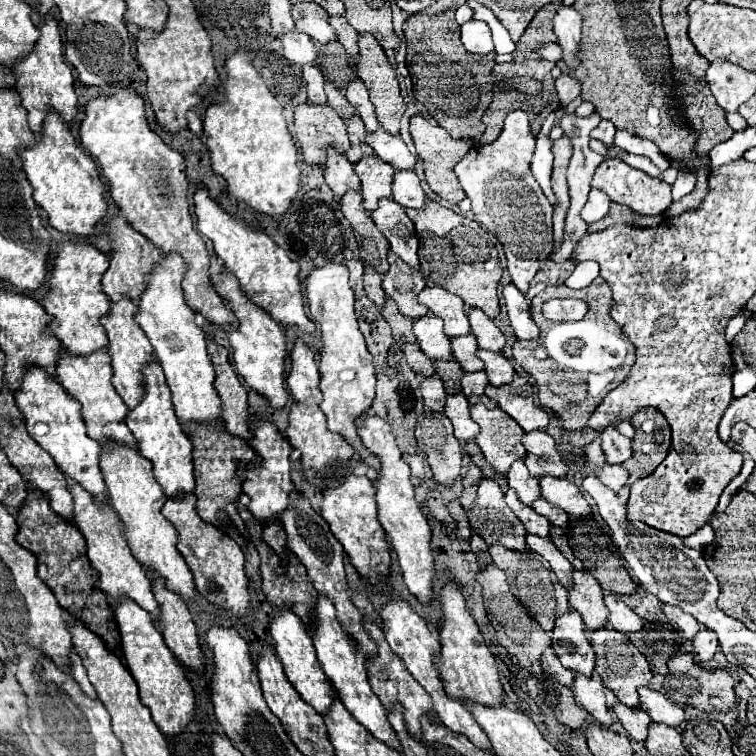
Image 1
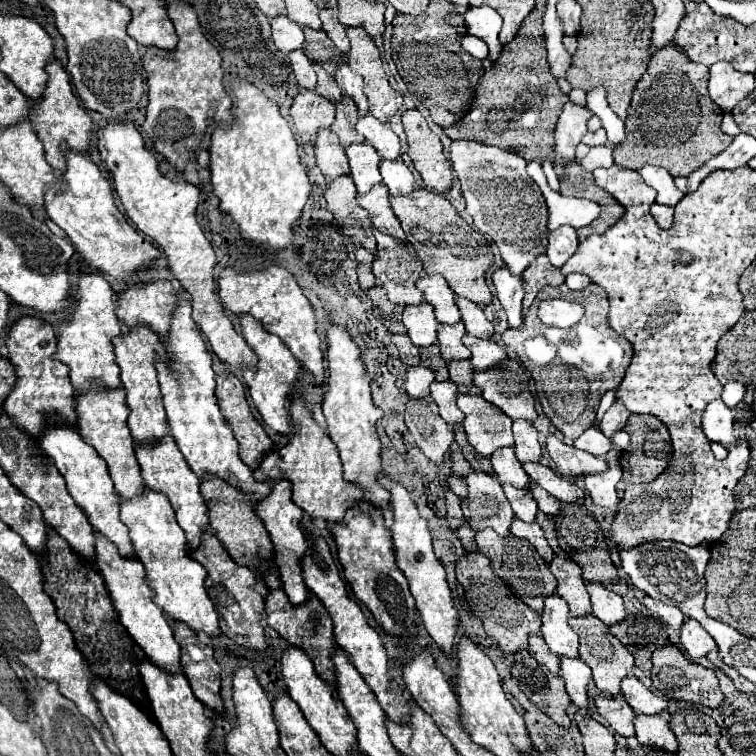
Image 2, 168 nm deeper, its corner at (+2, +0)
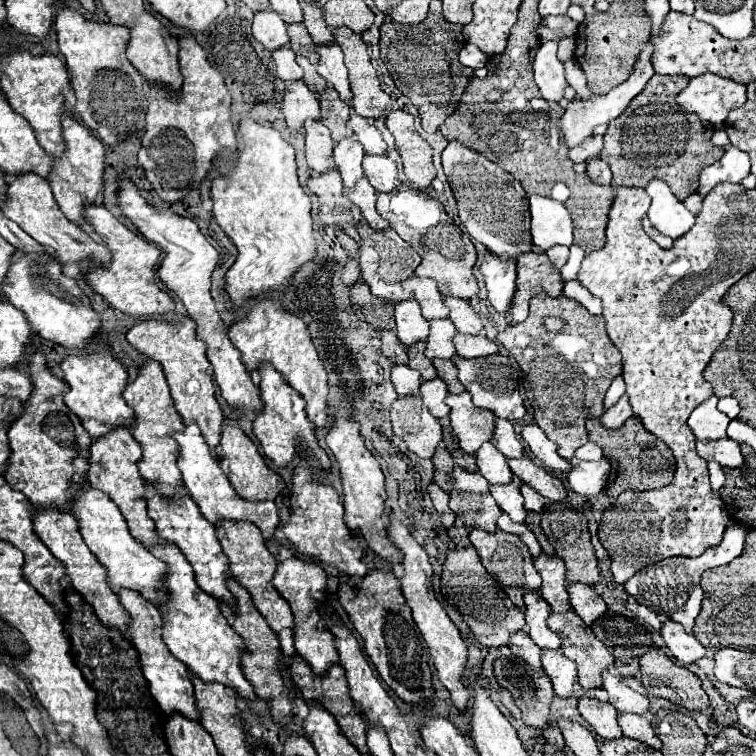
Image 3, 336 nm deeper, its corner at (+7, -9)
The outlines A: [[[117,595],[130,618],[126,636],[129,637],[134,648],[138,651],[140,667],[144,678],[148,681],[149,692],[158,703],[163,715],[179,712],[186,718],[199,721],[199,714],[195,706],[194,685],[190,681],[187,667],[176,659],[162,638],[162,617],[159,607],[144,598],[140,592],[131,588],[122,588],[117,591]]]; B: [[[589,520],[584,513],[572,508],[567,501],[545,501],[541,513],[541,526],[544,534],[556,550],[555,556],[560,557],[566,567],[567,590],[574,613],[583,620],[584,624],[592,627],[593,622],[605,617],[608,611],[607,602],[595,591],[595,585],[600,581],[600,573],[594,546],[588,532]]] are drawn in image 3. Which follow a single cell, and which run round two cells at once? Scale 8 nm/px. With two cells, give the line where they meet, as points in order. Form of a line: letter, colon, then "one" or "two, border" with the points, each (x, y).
A: one
B: two, border (567, 583), (579, 581), (594, 587)

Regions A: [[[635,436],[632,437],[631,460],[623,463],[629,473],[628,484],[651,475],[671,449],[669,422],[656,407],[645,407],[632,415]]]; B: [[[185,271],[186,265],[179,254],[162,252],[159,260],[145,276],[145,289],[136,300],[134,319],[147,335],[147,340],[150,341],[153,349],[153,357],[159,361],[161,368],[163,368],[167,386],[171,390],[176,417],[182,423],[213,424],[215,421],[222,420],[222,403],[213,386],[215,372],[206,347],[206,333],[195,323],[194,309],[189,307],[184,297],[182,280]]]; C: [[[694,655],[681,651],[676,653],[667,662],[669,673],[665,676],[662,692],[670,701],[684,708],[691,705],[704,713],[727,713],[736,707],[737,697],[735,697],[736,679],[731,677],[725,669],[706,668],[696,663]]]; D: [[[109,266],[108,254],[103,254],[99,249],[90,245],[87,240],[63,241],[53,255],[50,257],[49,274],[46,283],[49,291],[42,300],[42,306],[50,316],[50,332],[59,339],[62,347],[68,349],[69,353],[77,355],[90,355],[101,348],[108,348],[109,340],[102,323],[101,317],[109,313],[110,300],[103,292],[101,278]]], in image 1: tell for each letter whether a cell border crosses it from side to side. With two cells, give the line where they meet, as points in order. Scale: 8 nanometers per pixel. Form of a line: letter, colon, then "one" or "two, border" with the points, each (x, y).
A: one
B: one
C: one
D: one

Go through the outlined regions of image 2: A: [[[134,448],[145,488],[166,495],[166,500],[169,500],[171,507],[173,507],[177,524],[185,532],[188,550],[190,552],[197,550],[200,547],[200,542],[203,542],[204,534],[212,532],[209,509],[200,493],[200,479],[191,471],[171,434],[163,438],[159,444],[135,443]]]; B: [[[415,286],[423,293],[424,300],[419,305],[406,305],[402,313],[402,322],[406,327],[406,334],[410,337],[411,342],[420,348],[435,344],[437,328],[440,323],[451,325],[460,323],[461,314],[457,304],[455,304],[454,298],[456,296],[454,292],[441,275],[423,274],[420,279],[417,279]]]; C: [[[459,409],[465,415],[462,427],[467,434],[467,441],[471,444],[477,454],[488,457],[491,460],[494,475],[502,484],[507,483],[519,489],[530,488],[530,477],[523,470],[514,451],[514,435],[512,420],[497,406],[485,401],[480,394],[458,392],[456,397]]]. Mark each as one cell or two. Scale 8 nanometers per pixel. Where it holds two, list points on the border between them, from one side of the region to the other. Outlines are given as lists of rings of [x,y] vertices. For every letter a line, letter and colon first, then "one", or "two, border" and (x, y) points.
A: one
B: two, border (424, 300), (433, 307), (433, 314), (439, 323)
C: two, border (513, 447), (497, 448), (488, 457)

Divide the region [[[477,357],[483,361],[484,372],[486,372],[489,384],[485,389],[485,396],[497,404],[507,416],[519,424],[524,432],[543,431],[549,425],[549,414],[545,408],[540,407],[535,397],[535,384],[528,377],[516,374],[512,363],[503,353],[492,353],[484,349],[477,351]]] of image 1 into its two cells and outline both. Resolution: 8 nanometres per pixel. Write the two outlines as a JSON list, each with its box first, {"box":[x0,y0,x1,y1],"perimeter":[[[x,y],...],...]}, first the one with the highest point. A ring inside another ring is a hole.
[{"box":[477,348,516,387],"perimeter":[[[480,348],[477,351],[477,357],[483,361],[484,372],[487,374],[489,384],[494,385],[494,387],[503,387],[516,377],[512,363],[503,353],[492,353]]]},{"box":[485,374,549,432],"perimeter":[[[516,374],[513,381],[503,387],[490,384],[485,396],[512,417],[524,432],[543,431],[549,425],[549,414],[537,403],[535,384],[528,377]]]}]

